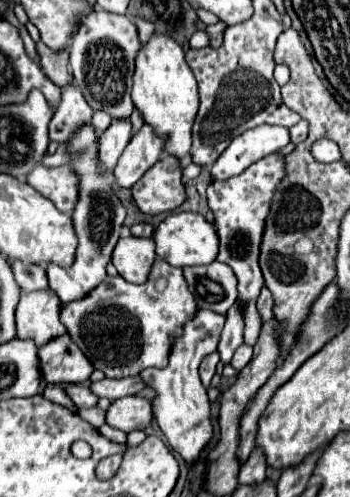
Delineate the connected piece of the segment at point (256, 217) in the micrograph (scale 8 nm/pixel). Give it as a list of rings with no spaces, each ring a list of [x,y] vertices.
[[[269,155],[261,161],[253,163],[241,175],[231,177],[227,181],[213,181],[207,189],[209,207],[215,215],[215,229],[219,235],[219,255],[217,259],[229,265],[239,281],[239,305],[243,307],[245,319],[245,343],[255,345],[261,329],[261,315],[257,311],[257,297],[263,287],[263,275],[257,265],[257,253],[261,243],[261,229],[265,225],[265,217],[269,211],[269,201],[273,197],[273,189],[277,187],[283,171],[283,155]]]

